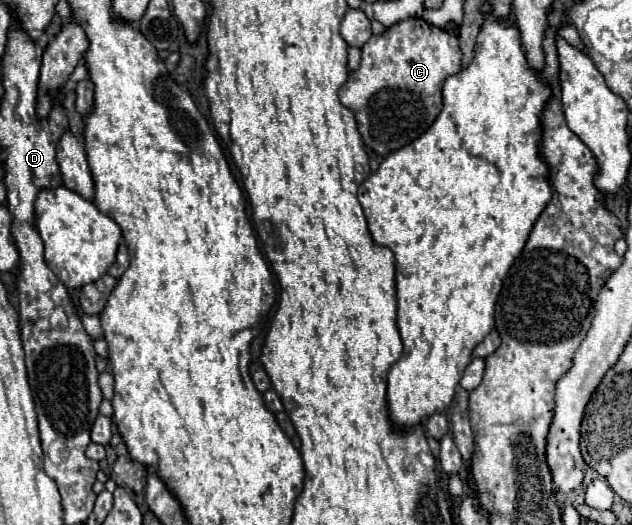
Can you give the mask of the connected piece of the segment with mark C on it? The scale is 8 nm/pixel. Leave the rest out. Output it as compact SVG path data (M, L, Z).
M412 17L388 27L382 35L372 35L362 47L362 61L356 71L352 71L346 83L340 87L340 103L348 107L358 123L358 131L372 151L378 155L388 155L416 137L420 137L438 117L442 109L442 81L460 71L462 51L458 37L440 27L426 23L420 17Z

